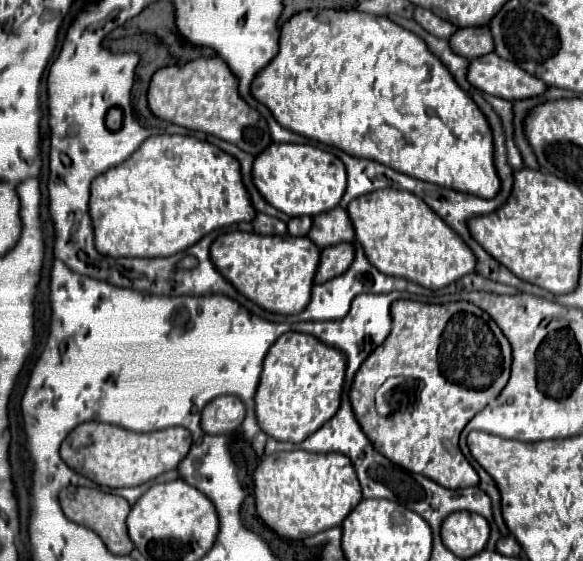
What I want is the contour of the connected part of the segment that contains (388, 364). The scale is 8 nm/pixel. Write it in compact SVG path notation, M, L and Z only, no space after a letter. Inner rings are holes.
M397 300L391 304L391 316L393 316L393 330L389 338L361 364L351 388L351 404L355 408L363 432L373 442L377 452L381 452L393 464L409 472L423 474L451 490L477 486L479 476L463 456L459 448L459 436L467 426L467 422L483 408L487 408L487 404L495 402L503 386L507 386L513 364L513 352L509 340L503 336L495 320L491 320L487 312L483 312L479 306L471 302L423 304L415 300ZM391 376L413 378L419 384L421 396L417 396L415 404L405 408L403 412L379 416L375 410L375 390Z

